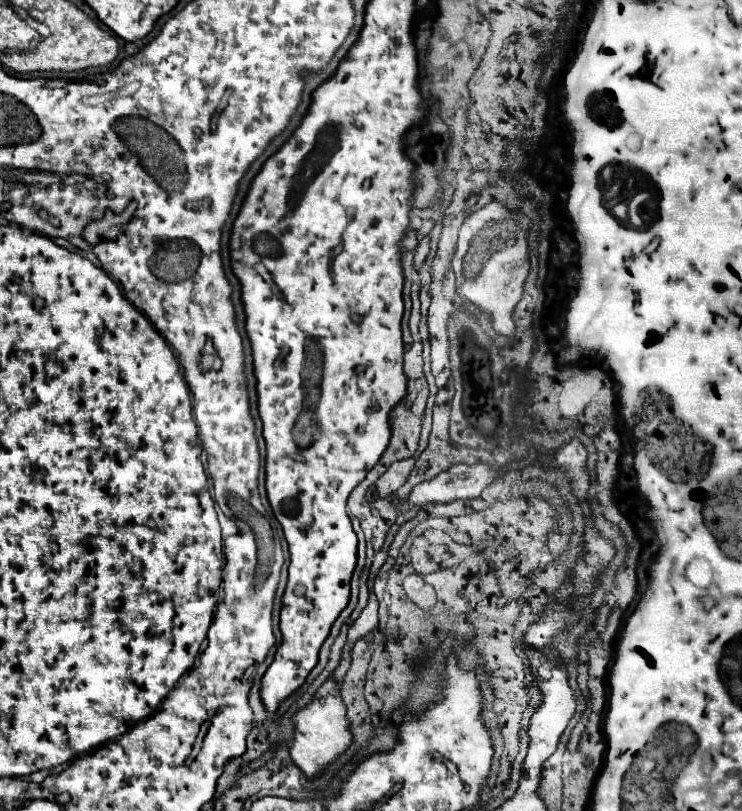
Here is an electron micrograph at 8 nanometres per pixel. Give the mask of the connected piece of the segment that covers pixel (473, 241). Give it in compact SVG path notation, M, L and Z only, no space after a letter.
M490 202L464 220L452 258L458 294L488 312L496 332L504 336L512 336L514 332L512 312L522 298L522 286L530 270L526 228L528 220L524 216L508 212L498 202Z

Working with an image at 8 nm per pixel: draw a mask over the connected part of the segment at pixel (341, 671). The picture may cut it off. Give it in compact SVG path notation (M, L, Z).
M346 644L344 652L342 652L340 666L320 686L320 690L316 692L314 700L294 716L296 734L294 734L294 740L290 744L290 756L292 756L294 764L304 772L304 776L308 780L316 778L328 764L332 764L340 754L344 754L346 748L354 740L354 734L352 734L352 728L350 728L350 720L346 716L346 704L344 704L344 700L340 696L340 686L342 686L342 680L344 680L348 668L350 668L350 660L352 660L350 652L352 652L352 646Z

